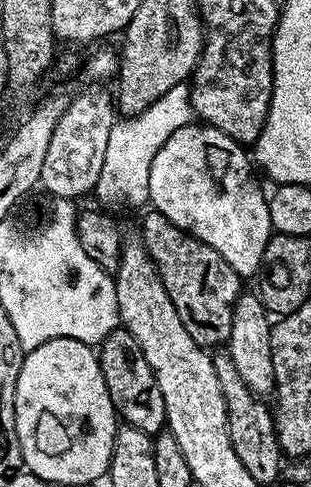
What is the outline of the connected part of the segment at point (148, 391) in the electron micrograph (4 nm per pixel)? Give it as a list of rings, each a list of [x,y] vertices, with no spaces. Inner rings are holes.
[[[122,326],[114,328],[98,345],[97,355],[118,419],[129,426],[137,426],[137,430],[152,438],[158,436],[167,422],[165,398],[161,398],[161,386],[157,386],[157,378],[153,370],[149,370],[149,362],[145,362],[145,354],[141,354],[137,338],[133,338],[133,334],[129,334]]]

